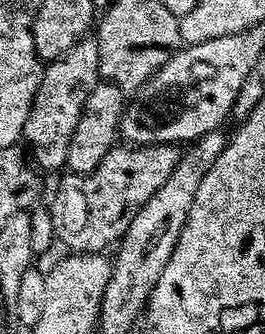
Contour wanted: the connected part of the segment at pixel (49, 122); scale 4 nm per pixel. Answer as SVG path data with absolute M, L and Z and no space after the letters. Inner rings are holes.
M90 38L82 40L61 60L45 65L42 85L38 88L24 133L25 143L28 142L34 147L33 159L39 169L67 167L74 131L78 129L82 108L85 107L90 92L100 82L101 68L102 53L99 45Z

